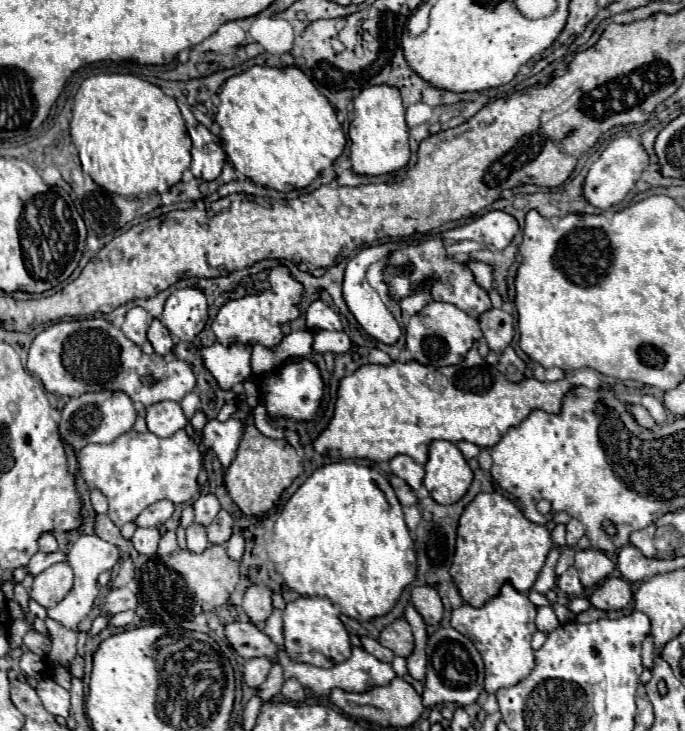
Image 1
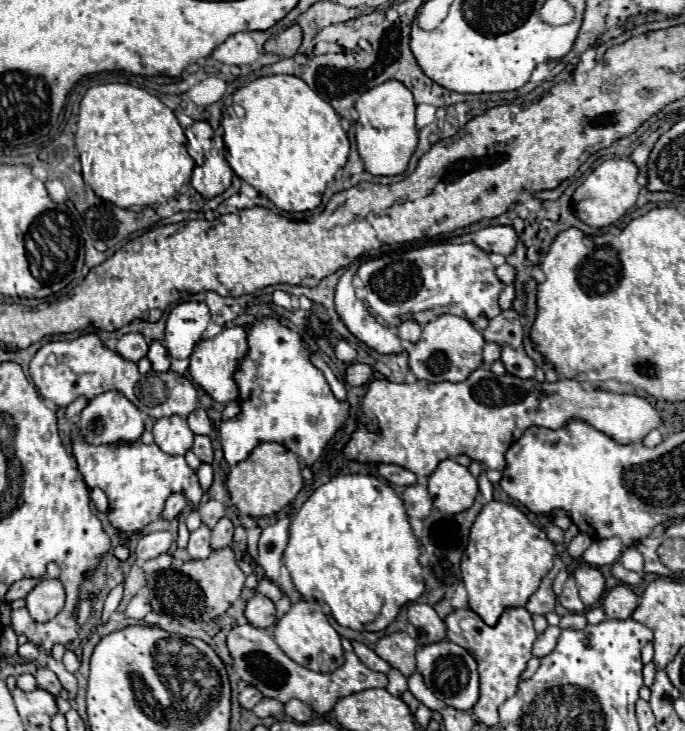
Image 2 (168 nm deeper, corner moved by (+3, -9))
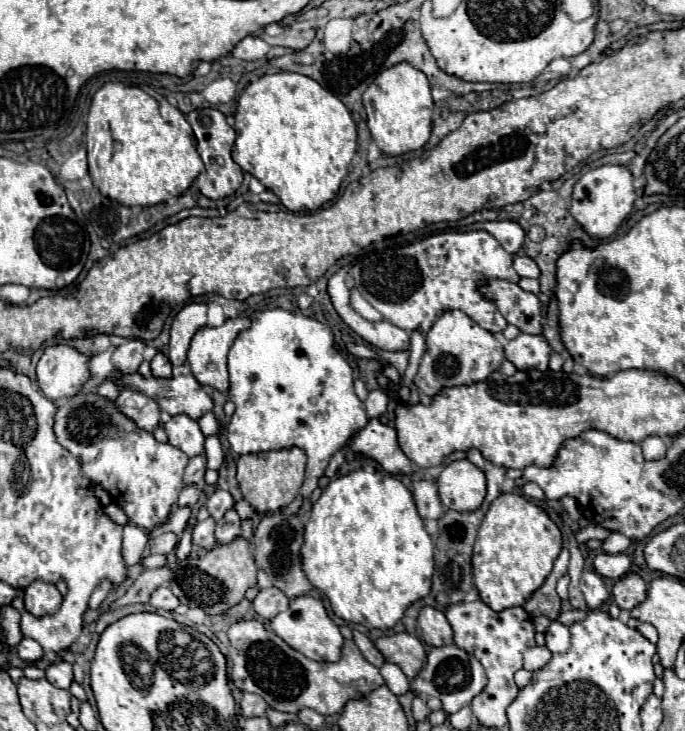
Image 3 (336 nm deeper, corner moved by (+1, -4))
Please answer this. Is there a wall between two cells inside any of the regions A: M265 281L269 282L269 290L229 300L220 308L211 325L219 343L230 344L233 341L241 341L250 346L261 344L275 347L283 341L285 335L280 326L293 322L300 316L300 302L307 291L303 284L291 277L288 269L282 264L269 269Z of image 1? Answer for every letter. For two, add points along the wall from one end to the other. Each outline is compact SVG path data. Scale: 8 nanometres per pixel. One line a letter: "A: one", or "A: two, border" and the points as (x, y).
A: one

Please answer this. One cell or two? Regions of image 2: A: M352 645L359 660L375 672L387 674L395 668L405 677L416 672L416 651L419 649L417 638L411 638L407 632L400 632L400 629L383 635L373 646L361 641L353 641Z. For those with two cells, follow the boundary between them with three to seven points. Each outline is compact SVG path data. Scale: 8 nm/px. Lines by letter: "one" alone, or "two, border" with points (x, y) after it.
A: two, border (373, 646), (373, 650), (392, 667)

